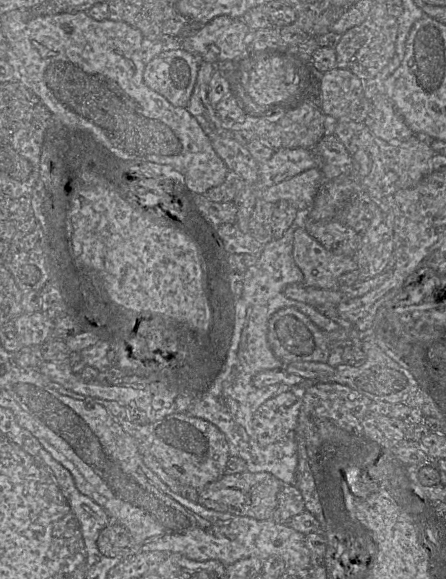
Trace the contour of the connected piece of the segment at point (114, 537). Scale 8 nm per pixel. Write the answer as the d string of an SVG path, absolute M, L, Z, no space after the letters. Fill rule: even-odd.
M113 522L101 530L97 546L103 555L111 558L126 559L140 552L130 532Z

